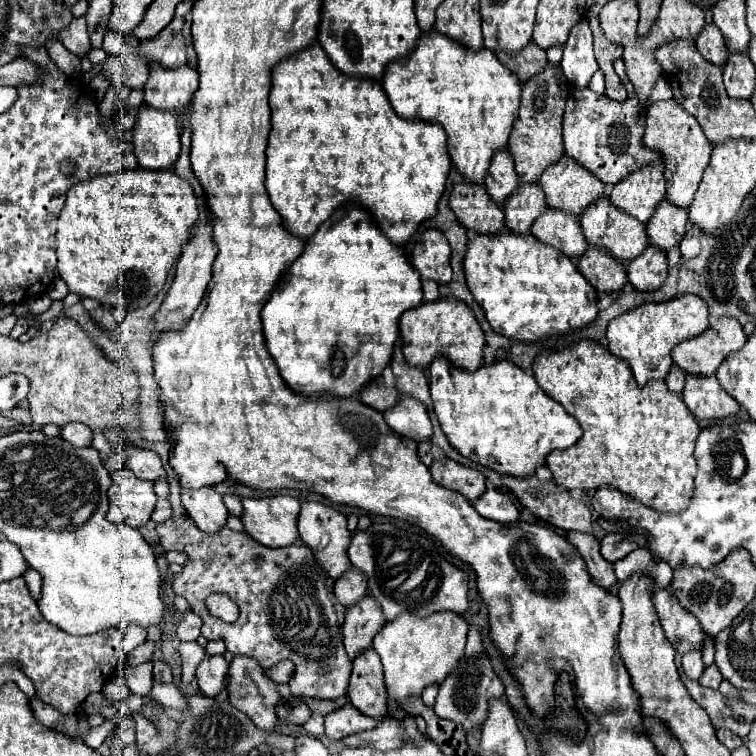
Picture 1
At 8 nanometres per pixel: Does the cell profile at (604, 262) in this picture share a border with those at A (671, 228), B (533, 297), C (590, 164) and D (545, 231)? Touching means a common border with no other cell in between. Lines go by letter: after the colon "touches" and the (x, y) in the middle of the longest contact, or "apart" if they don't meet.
A: apart
B: touches (586, 278)
C: apart
D: touches (583, 253)

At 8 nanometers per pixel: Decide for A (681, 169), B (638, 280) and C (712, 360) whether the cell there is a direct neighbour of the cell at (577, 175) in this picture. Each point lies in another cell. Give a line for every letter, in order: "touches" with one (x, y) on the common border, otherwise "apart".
A: apart
B: apart
C: apart

